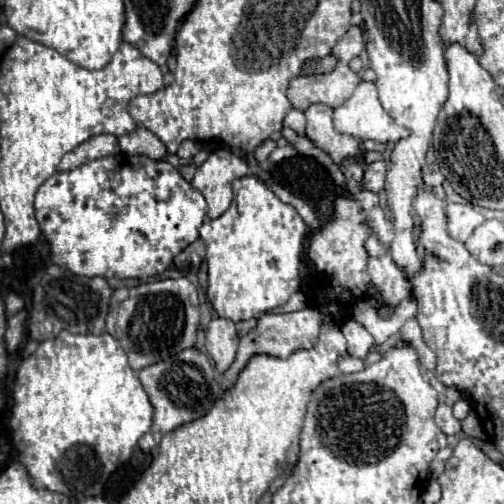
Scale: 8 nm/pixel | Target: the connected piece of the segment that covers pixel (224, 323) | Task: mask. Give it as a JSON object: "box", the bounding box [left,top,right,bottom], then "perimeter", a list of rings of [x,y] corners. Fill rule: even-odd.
{"box":[205,317,239,373],"perimeter":[[[217,317],[209,323],[205,347],[207,347],[207,353],[211,355],[211,359],[215,361],[215,369],[219,373],[225,373],[229,369],[229,365],[233,363],[237,345],[239,345],[239,337],[235,331],[235,323],[231,319]]]}

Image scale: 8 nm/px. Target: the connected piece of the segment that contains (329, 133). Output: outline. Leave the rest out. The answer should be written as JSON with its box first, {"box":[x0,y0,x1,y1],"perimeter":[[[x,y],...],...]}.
{"box":[305,105,363,163],"perimeter":[[[311,105],[305,111],[307,117],[307,137],[321,151],[329,153],[335,163],[341,163],[345,157],[363,153],[361,141],[343,133],[337,133],[333,127],[333,109],[327,105]]]}

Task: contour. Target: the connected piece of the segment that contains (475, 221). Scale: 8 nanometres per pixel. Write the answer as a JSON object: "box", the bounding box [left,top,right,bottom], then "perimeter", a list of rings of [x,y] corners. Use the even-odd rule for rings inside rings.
{"box":[447,205,485,241],"perimeter":[[[447,205],[447,231],[455,241],[467,241],[467,237],[485,221],[481,213],[477,213],[471,205]]]}

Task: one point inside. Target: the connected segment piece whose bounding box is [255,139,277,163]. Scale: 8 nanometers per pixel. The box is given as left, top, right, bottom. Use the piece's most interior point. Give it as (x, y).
(262, 152)

